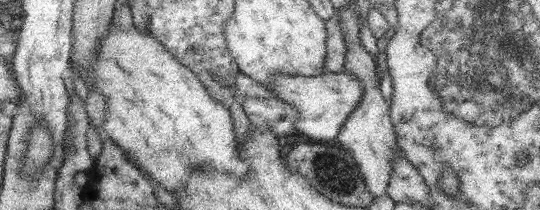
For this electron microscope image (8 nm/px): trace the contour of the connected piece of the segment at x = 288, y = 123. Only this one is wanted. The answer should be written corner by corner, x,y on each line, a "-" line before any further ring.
248,97
242,103
244,112
253,127
272,129
276,135
287,136
296,133
296,106
278,98
257,99

